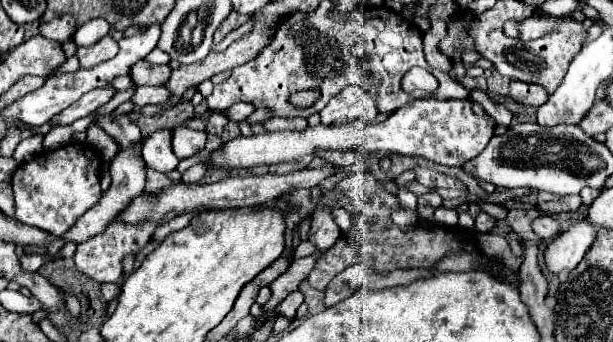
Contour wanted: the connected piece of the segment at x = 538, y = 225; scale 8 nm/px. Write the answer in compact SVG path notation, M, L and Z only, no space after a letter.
M537 217L533 221L533 231L541 237L541 239L553 239L559 235L559 223L553 217Z

